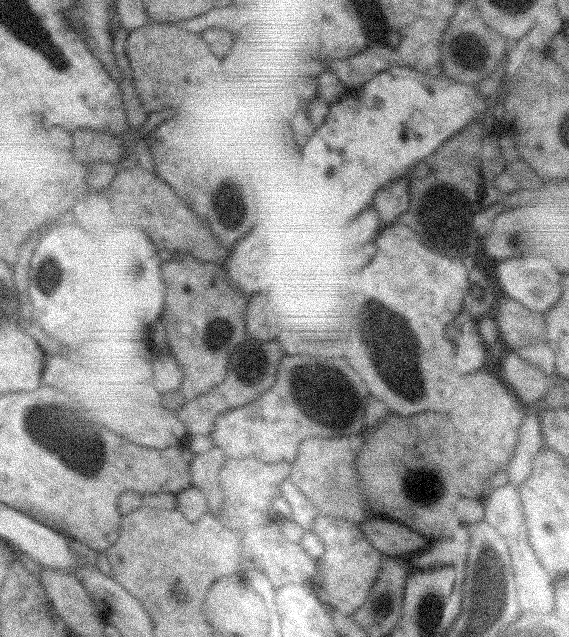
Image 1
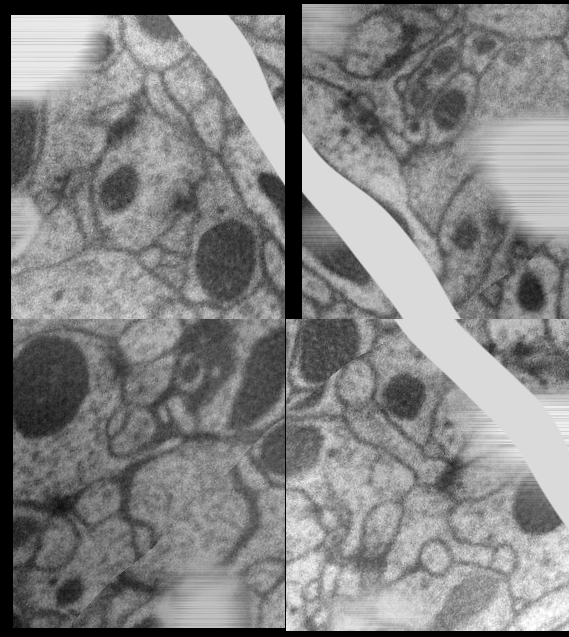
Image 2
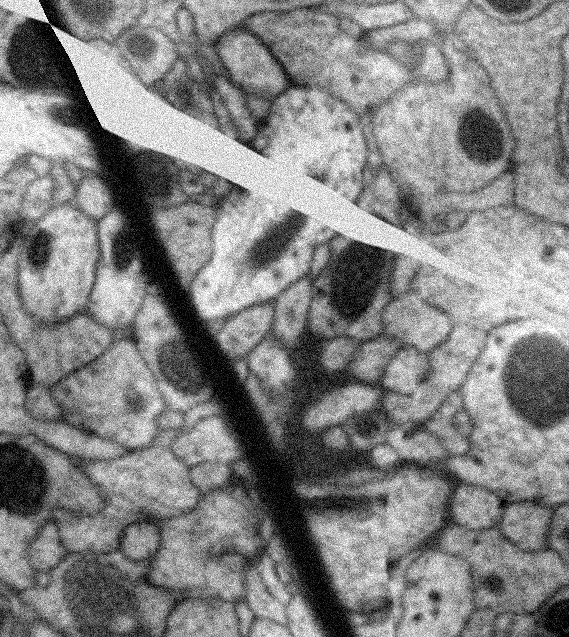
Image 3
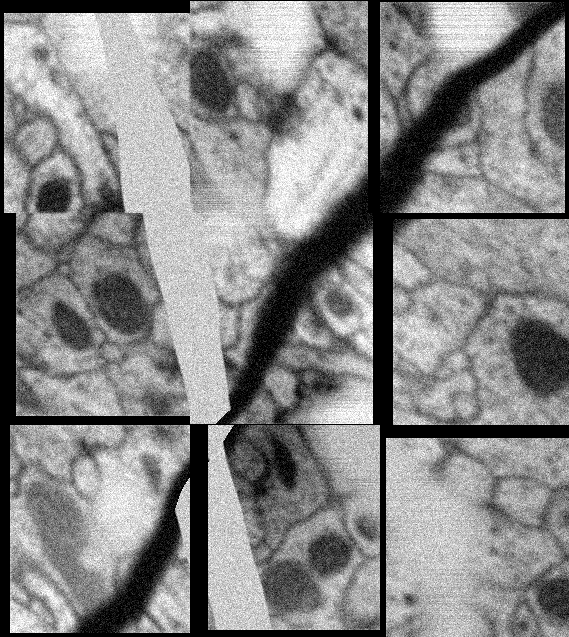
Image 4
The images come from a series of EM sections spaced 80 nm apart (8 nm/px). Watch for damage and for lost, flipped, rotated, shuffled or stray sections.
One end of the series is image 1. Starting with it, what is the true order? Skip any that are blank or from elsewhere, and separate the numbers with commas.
1, 2, 3, 4

